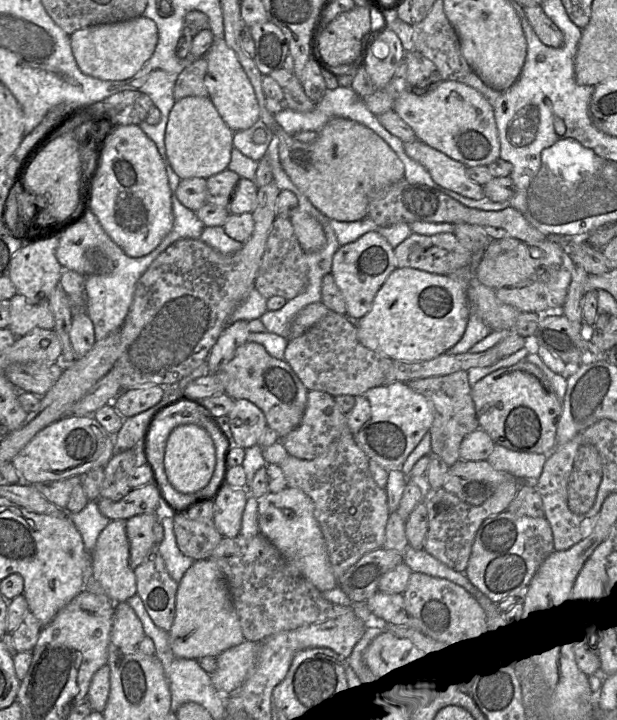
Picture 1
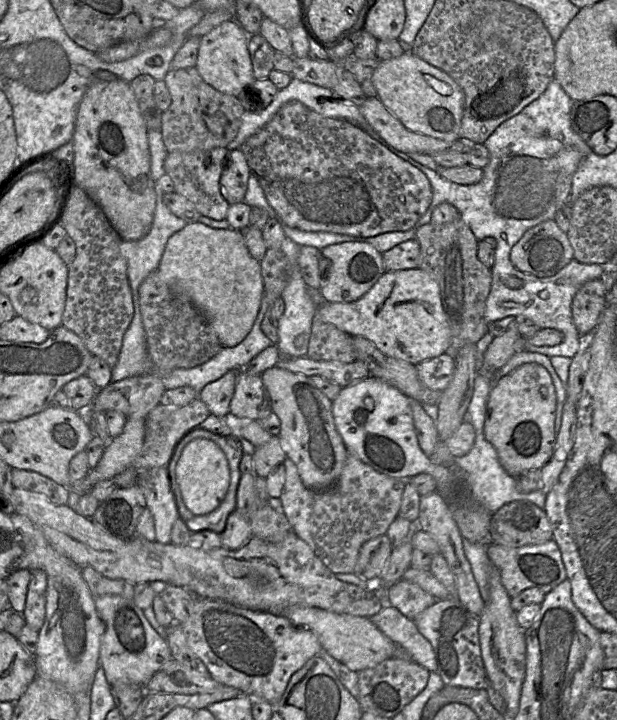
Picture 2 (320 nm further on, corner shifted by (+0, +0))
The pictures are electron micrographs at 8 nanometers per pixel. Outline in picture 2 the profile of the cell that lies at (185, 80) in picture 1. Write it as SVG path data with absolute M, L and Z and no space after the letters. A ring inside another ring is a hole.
M196 67L170 69L164 81L171 95L170 106L163 111L161 133L167 152L173 151L210 151L214 148L227 147L236 137L241 117L245 111L237 96L222 93L207 84Z

